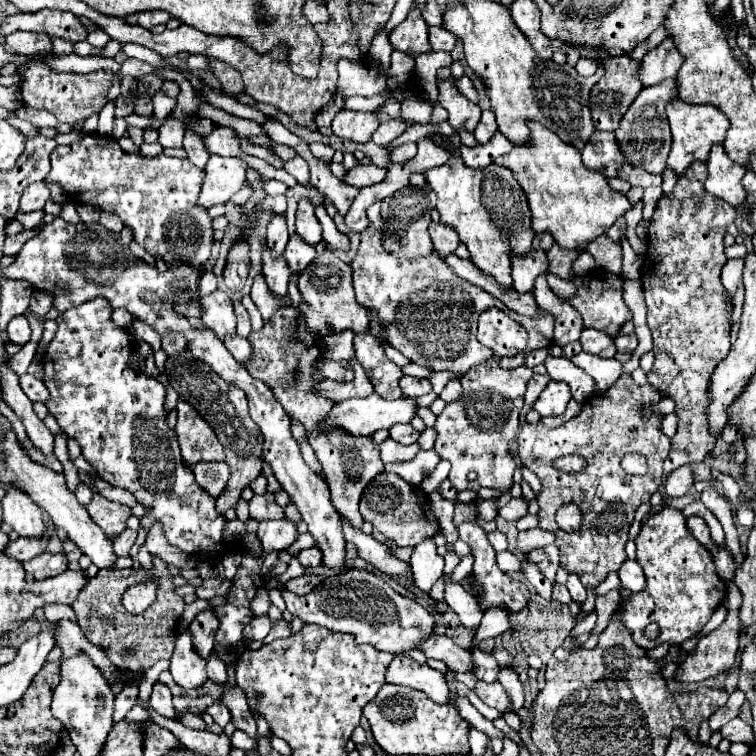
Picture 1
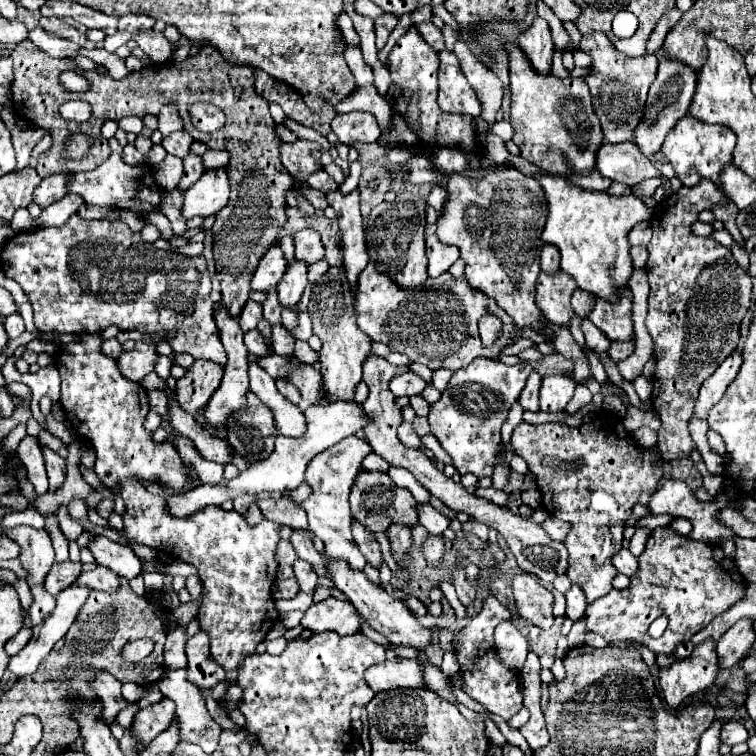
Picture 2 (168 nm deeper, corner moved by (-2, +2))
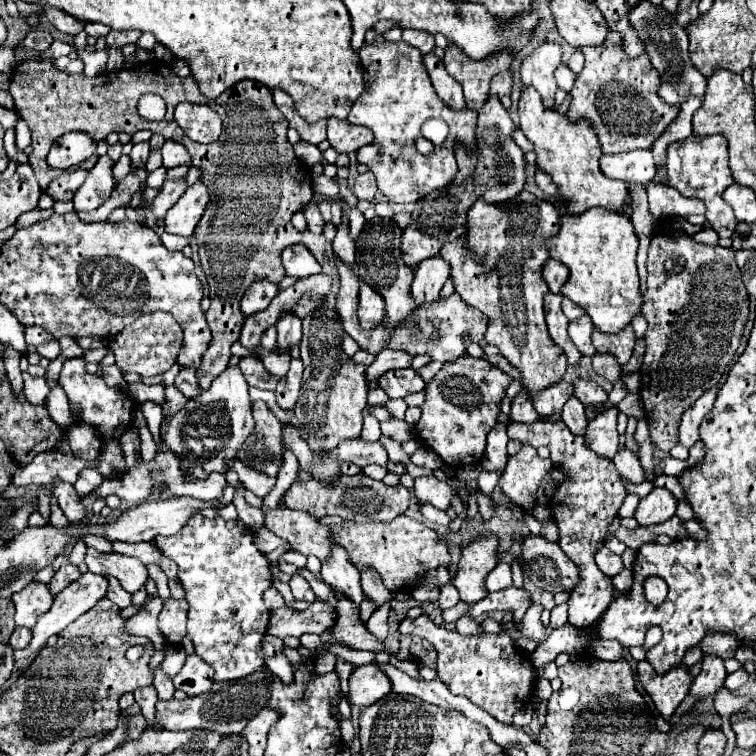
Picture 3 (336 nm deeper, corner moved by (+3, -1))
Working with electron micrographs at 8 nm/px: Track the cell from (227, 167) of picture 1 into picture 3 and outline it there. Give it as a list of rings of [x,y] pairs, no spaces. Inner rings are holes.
[[[201,181],[187,187],[183,197],[165,215],[165,231],[181,237],[191,237],[209,201],[211,201],[209,191]]]

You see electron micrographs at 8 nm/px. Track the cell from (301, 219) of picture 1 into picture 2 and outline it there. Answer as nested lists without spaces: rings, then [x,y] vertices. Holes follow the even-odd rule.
[[[312,228],[296,232],[294,246],[296,246],[296,260],[300,260],[308,266],[324,258],[324,246],[320,242],[320,234]]]

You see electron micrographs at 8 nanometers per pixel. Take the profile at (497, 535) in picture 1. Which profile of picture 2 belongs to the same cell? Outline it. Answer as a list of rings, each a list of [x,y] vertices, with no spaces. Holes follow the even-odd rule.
[[[466,520],[466,522],[462,522],[462,530],[464,532],[470,532],[470,534],[474,534],[474,536],[478,536],[480,540],[488,540],[488,528],[484,526],[484,524],[480,524],[480,522],[476,522],[476,520]]]

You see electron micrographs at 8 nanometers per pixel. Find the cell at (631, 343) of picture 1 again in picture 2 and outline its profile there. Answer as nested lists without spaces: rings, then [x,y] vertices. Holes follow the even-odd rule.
[[[612,342],[610,350],[608,350],[608,354],[614,362],[626,360],[632,352],[634,352],[634,342]]]

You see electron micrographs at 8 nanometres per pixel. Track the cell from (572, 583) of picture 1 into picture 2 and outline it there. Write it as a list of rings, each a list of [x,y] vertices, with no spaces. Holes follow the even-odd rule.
[[[572,586],[568,592],[566,592],[566,618],[570,620],[578,620],[580,614],[584,614],[586,602],[584,602],[584,594],[580,594],[580,586]]]

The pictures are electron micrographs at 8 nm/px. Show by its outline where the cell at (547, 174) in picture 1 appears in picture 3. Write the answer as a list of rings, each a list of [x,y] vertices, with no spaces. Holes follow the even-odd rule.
[[[587,209],[587,213],[579,213],[579,217],[571,217],[571,213],[563,213],[559,219],[559,231],[547,239],[547,251],[553,259],[561,261],[569,269],[569,279],[563,285],[561,293],[575,303],[579,303],[587,315],[593,319],[595,327],[603,333],[617,333],[625,325],[631,323],[631,317],[641,311],[643,297],[639,295],[639,275],[635,267],[639,239],[635,235],[633,221],[627,217],[619,217],[619,213],[611,213],[607,209]]]

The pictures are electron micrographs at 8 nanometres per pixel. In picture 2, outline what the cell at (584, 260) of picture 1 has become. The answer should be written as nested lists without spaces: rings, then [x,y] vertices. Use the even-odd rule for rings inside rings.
[[[540,272],[540,278],[536,282],[536,304],[540,304],[542,314],[556,326],[570,328],[572,324],[572,308],[570,308],[570,298],[572,292],[576,290],[576,282],[568,278],[568,274],[544,274]]]

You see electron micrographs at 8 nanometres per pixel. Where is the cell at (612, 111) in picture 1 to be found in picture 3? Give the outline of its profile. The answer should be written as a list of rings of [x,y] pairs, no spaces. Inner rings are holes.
[[[609,31],[603,45],[583,47],[585,67],[577,75],[571,89],[573,101],[567,111],[571,121],[581,117],[589,119],[603,153],[623,153],[635,149],[649,149],[651,143],[665,131],[665,127],[677,117],[679,107],[669,107],[657,95],[659,73],[643,53],[637,59],[629,59],[621,47],[621,35]]]

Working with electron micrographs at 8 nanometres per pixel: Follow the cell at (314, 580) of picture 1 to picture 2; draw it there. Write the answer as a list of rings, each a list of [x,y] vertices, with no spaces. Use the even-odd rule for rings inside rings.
[[[286,578],[286,580],[276,580],[272,586],[274,598],[294,598],[298,594],[298,582],[296,578]]]

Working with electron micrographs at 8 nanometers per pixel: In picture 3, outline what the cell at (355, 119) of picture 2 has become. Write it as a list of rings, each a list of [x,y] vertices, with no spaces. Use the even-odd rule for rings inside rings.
[[[331,117],[327,125],[327,139],[337,153],[351,153],[363,145],[369,145],[373,141],[373,133],[367,127],[351,125],[349,121]]]

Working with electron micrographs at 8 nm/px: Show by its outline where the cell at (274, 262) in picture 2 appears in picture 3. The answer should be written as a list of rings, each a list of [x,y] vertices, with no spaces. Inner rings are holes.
[[[255,281],[255,285],[251,285],[241,299],[241,311],[245,313],[245,317],[257,311],[263,311],[277,293],[279,293],[279,287],[275,283]]]

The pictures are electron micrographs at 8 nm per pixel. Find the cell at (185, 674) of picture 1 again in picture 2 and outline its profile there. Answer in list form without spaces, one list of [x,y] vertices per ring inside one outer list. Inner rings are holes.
[[[166,670],[162,682],[158,682],[160,692],[176,702],[176,718],[180,728],[180,740],[198,744],[206,754],[218,748],[220,724],[208,714],[202,690],[190,686],[184,678],[184,670]]]

